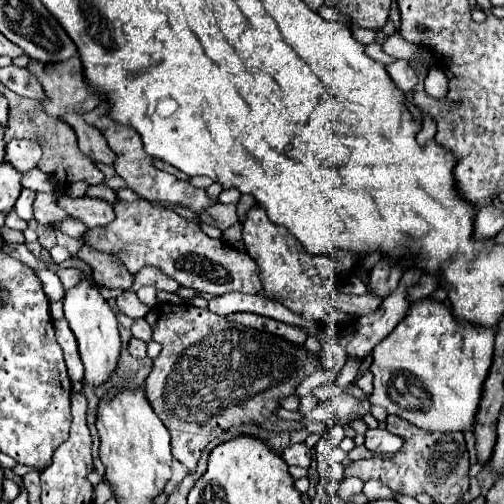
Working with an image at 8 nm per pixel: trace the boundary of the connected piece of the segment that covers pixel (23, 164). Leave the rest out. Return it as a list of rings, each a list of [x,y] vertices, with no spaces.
[[[11,140],[7,144],[5,160],[11,162],[19,172],[25,174],[25,172],[37,168],[41,156],[43,156],[43,148],[37,142],[31,142],[31,140]]]

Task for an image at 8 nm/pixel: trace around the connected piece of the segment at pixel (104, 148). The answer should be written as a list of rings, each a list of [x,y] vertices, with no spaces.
[[[67,112],[67,114],[61,116],[61,120],[73,126],[73,130],[77,132],[79,148],[81,148],[91,160],[103,162],[103,164],[113,164],[115,154],[113,154],[113,150],[109,148],[109,144],[107,144],[107,140],[103,138],[103,134],[101,134],[99,128],[87,124],[81,114],[71,114],[71,112]]]

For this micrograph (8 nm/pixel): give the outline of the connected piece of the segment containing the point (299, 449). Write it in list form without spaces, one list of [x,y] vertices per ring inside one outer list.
[[[303,442],[299,444],[293,444],[289,448],[283,450],[283,458],[289,466],[303,466],[303,468],[309,468],[309,462],[311,462],[311,448],[307,448]]]

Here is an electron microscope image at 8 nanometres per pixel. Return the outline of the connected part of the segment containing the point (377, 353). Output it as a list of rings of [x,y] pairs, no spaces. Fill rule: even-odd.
[[[433,298],[413,302],[395,330],[373,348],[371,372],[375,376],[375,390],[369,402],[383,406],[389,410],[389,414],[397,414],[423,430],[473,430],[475,406],[479,406],[479,390],[483,388],[483,378],[487,376],[493,358],[495,330],[471,322],[463,324],[463,336],[459,330],[459,322],[443,302]],[[397,372],[415,374],[421,388],[429,394],[429,406],[425,410],[409,410],[391,402],[391,376]]]

